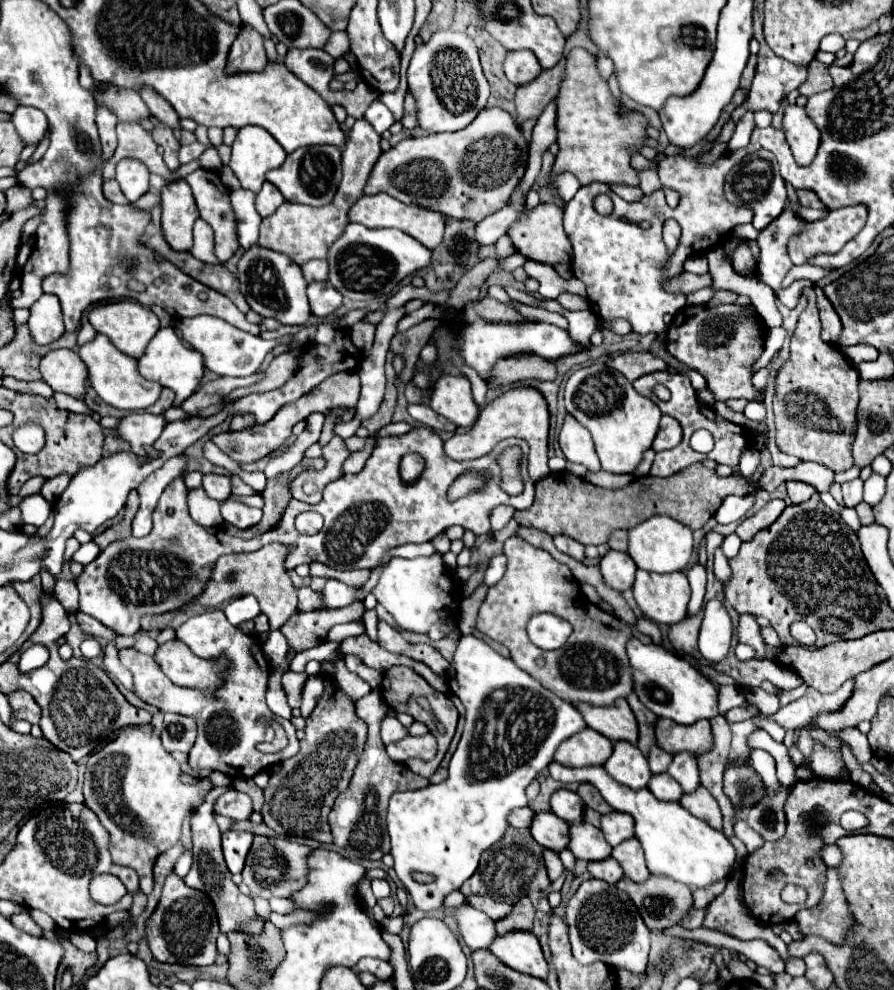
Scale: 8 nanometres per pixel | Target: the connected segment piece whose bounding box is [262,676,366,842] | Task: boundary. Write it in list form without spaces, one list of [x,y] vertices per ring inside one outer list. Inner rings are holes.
[[[334,676],[324,678],[324,694],[314,712],[306,718],[306,736],[300,742],[298,754],[284,760],[280,772],[270,774],[268,786],[264,788],[264,806],[262,818],[268,828],[280,836],[302,836],[318,842],[332,842],[328,814],[334,800],[348,788],[348,782],[354,774],[356,762],[364,750],[366,742],[366,724],[356,716],[354,700],[350,700]],[[304,762],[310,764],[310,770],[304,776]]]

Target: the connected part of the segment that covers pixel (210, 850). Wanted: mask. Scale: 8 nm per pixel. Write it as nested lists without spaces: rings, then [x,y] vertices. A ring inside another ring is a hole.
[[[212,788],[204,802],[192,812],[192,818],[190,818],[190,826],[192,826],[192,844],[194,844],[194,862],[192,862],[192,868],[190,872],[186,874],[184,882],[192,888],[198,888],[202,892],[206,892],[210,896],[210,900],[214,902],[214,908],[216,908],[216,914],[218,914],[218,922],[220,922],[220,930],[222,932],[232,932],[232,930],[242,930],[240,924],[244,924],[246,920],[252,920],[256,916],[256,910],[254,910],[254,902],[250,896],[242,894],[238,890],[238,886],[232,882],[232,874],[228,872],[226,868],[226,862],[222,858],[222,846],[220,846],[220,830],[218,830],[218,824],[214,820],[214,802],[216,798],[228,788]]]

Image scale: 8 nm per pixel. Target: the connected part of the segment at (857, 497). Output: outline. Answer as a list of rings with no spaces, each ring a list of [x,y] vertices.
[[[860,478],[842,484],[842,500],[844,500],[844,506],[848,508],[854,508],[856,504],[862,502],[862,480]]]

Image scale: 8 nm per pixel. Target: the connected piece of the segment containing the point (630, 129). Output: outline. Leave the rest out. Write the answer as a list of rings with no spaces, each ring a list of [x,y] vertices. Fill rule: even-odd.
[[[584,48],[570,50],[566,58],[566,76],[562,80],[556,102],[560,152],[556,156],[552,174],[572,172],[580,186],[588,186],[592,182],[622,182],[628,186],[638,186],[638,174],[630,166],[630,156],[638,146],[644,146],[644,128],[648,122],[638,112],[620,114],[608,84],[596,70],[596,58]]]

